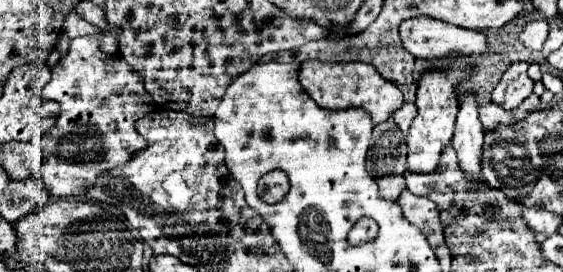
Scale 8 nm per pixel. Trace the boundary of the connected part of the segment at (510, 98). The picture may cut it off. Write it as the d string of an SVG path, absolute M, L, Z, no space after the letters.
M515 62L501 76L499 84L491 92L491 100L505 110L517 108L533 90L533 80L527 76L527 62Z

